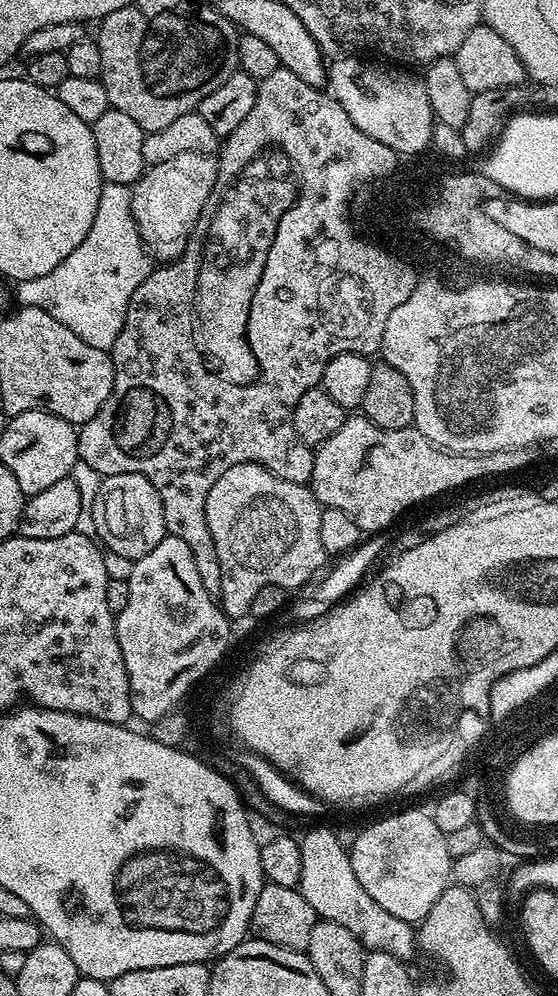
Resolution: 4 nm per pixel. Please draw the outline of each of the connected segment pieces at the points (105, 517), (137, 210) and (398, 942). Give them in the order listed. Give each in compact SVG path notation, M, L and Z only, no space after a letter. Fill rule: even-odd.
M114 474L101 479L98 498L92 507L94 524L97 526L99 543L114 554L120 554L132 561L142 559L166 534L164 511L158 490L142 474Z
M178 154L170 162L151 165L131 185L134 222L145 248L157 261L177 260L182 250L186 250L186 242L206 206L206 198L210 198L210 190L214 190L216 162L215 155Z
M312 828L298 841L302 858L298 887L306 902L314 906L317 917L346 926L346 930L350 930L350 934L354 934L365 949L394 954L402 961L411 961L411 956L418 952L417 929L402 918L394 918L394 914L386 914L386 910L382 910L382 906L378 906L378 902L362 890L362 882L358 882L354 874L349 849L338 844L333 829Z

